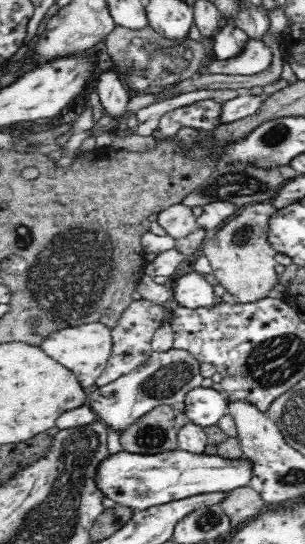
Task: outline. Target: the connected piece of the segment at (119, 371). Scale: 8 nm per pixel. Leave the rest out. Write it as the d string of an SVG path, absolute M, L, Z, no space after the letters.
M148 299L132 300L130 306L123 310L116 325L111 328L113 347L104 372L96 379L94 387L104 386L114 382L123 374L128 374L137 366L143 364L149 354L152 354L151 340L153 334L164 322L163 306Z

